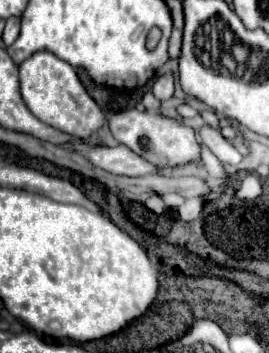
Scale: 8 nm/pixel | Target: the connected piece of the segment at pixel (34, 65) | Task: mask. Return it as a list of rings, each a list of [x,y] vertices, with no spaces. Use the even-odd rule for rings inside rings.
[[[34,53],[20,65],[20,93],[32,115],[36,115],[42,123],[52,125],[58,131],[68,133],[72,137],[86,139],[106,123],[102,109],[86,93],[74,67],[52,53]]]

